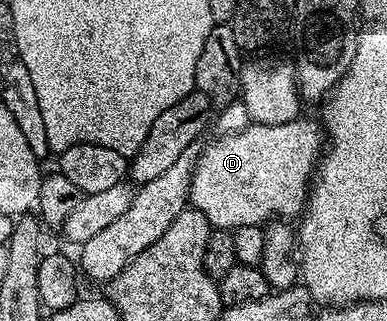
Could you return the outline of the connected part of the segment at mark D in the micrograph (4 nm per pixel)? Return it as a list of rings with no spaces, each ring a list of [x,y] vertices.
[[[296,119],[289,123],[281,123],[280,125],[257,125],[249,123],[241,131],[236,133],[225,133],[216,136],[216,141],[212,145],[207,145],[196,156],[195,170],[191,176],[191,196],[189,198],[190,208],[201,211],[201,215],[205,215],[205,219],[209,219],[209,223],[216,229],[232,230],[237,227],[245,227],[246,225],[263,225],[272,219],[291,219],[287,217],[298,218],[302,214],[306,203],[309,186],[313,180],[313,174],[317,168],[317,162],[321,157],[321,150],[325,145],[325,137],[321,132],[321,125],[318,120],[303,121],[304,119]]]

